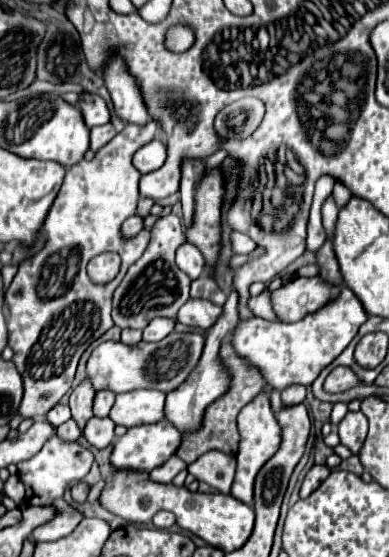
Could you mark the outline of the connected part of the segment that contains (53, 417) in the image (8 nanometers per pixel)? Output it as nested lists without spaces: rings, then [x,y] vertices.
[[[56,404],[48,414],[46,414],[46,420],[52,424],[52,426],[60,426],[64,424],[66,420],[70,420],[70,408],[66,404]]]

